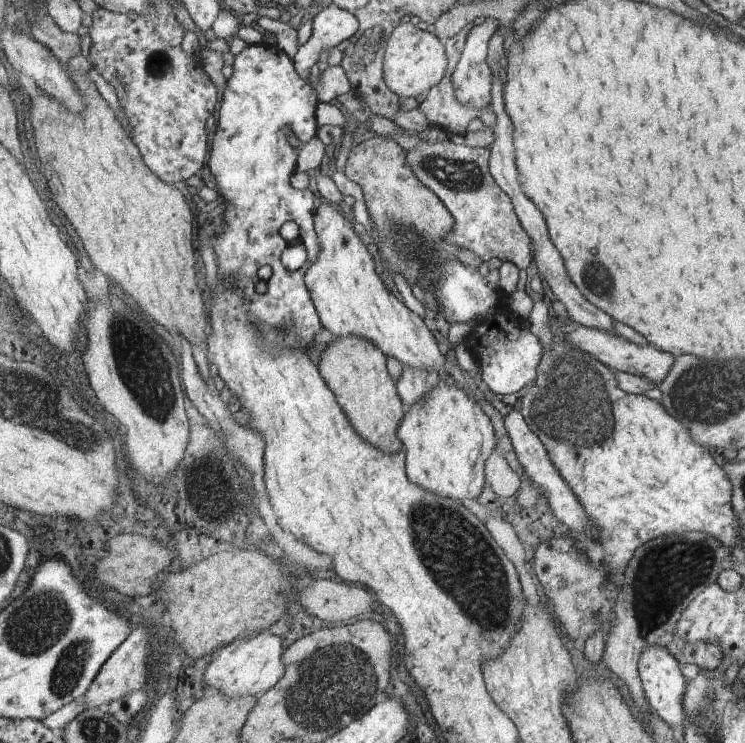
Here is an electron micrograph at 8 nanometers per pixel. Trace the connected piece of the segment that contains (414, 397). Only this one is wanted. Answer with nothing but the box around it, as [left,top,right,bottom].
[398,366,441,408]

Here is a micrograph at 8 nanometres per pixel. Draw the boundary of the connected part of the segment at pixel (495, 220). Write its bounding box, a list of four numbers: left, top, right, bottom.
[409,140,534,270]

